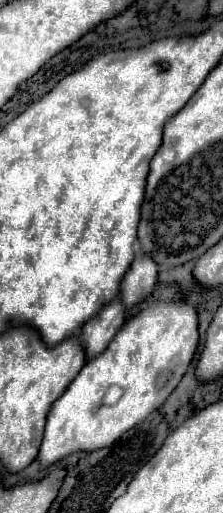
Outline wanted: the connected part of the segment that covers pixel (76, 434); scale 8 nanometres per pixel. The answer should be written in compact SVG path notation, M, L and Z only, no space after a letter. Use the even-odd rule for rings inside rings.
M159 299L145 303L137 315L127 319L107 349L91 357L79 375L69 383L69 389L51 405L45 425L45 437L39 449L41 467L49 467L73 451L95 451L113 445L127 429L139 425L151 415L177 387L199 347L199 315L193 305L183 299Z

